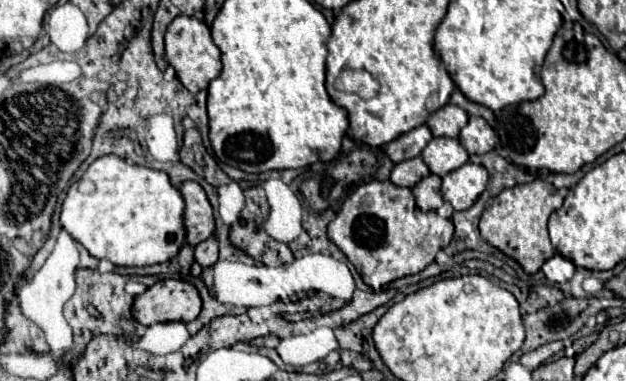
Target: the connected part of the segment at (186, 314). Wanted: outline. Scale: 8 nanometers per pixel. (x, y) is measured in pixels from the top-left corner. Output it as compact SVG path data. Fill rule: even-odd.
M163 279L135 297L131 315L141 325L193 321L201 311L197 289L181 279Z

